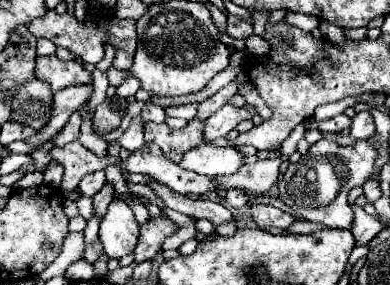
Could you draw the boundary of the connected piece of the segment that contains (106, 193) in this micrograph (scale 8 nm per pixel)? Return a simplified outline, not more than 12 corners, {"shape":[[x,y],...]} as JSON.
{"shape":[[113,183],[93,195],[95,215],[105,215],[115,197]]}

